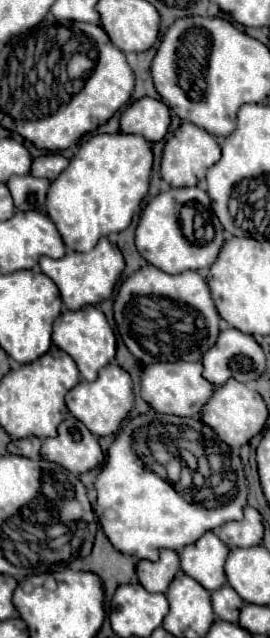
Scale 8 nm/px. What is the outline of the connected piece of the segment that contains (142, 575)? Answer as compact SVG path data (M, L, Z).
M161 551L159 561L139 561L137 577L141 585L151 593L165 593L169 583L179 571L179 555L175 551Z

